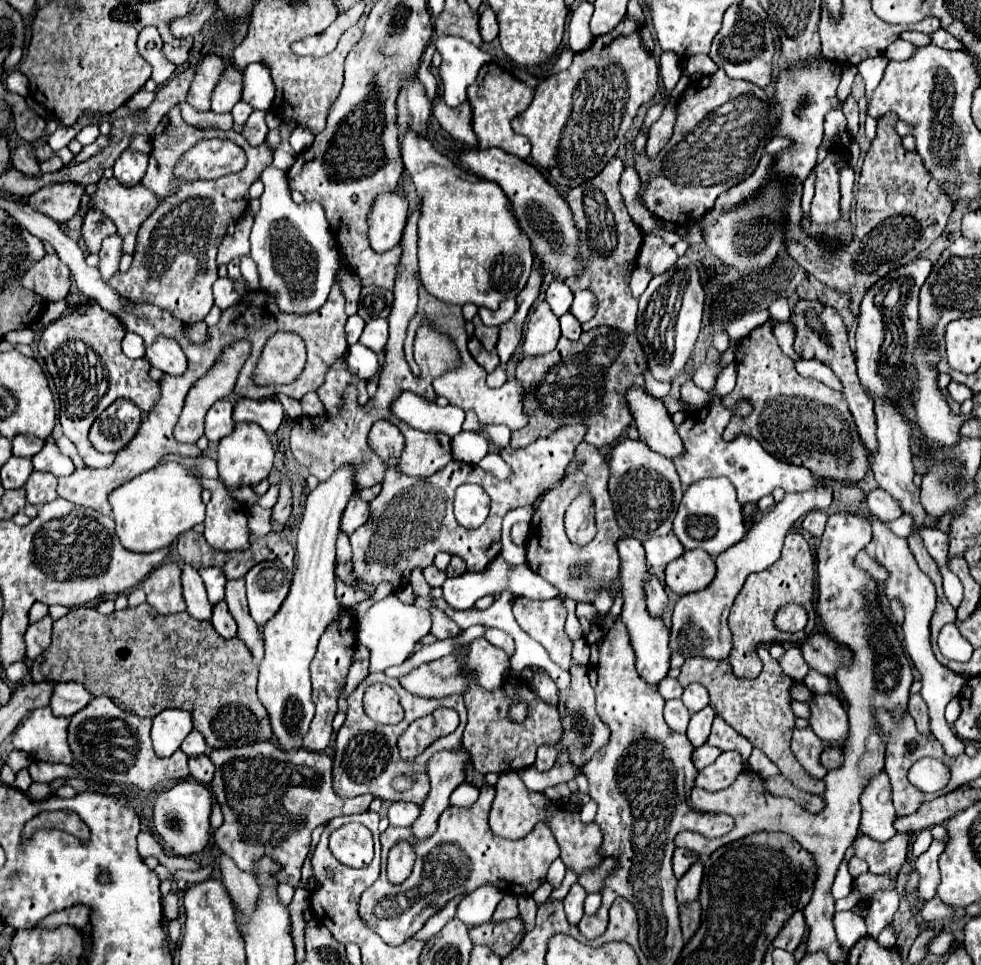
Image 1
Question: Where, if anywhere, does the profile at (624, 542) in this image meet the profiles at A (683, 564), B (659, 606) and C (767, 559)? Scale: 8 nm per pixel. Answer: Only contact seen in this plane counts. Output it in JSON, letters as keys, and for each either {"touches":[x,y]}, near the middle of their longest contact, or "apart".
{"A":"apart","B":{"touches":[646,604]},"C":{"touches":[668,642]}}

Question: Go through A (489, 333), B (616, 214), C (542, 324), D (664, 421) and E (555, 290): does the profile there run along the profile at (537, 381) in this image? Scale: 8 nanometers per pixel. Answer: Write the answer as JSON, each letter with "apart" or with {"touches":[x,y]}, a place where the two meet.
{"A":"apart","B":{"touches":[611,328]},"C":{"touches":[546,352]},"D":{"touches":[627,401]},"E":"apart"}

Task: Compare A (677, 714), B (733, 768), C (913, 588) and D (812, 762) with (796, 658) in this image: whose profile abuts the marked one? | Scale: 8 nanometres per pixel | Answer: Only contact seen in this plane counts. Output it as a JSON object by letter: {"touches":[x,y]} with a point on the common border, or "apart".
{"A":"apart","B":"apart","C":"apart","D":"apart"}

